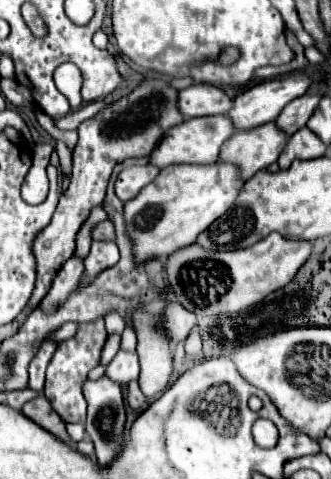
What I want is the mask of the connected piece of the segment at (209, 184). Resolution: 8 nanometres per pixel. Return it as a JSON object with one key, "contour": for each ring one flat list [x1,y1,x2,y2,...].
{"contour":[[170,165,158,173,158,177,134,197,134,201,126,201,124,221,130,243,134,245,134,261,146,261,146,257,168,257,174,251,188,247,196,241,198,233,206,231,214,219,222,217,234,203,238,189,242,187,240,173,234,165]]}

